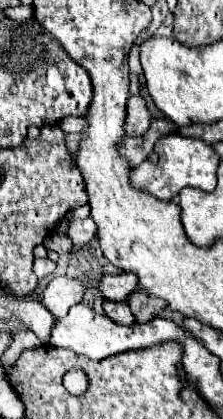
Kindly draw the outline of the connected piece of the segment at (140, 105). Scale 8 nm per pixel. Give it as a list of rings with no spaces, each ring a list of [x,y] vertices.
[[[130,97],[128,107],[126,107],[126,123],[124,131],[128,137],[144,137],[144,133],[150,127],[150,111],[144,103],[142,97]]]

